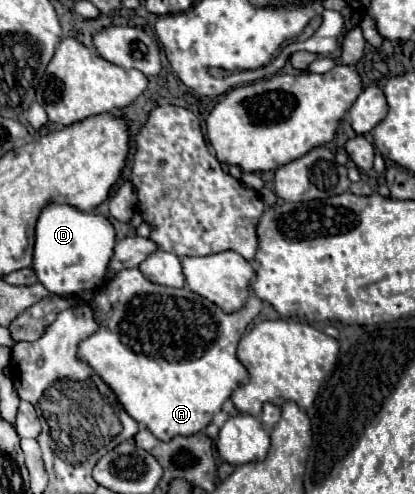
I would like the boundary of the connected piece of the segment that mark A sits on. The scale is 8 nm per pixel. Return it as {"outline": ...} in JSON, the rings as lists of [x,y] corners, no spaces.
{"outline":[[[125,268],[117,272],[91,300],[99,330],[79,344],[79,360],[89,364],[99,378],[113,390],[125,412],[145,424],[161,442],[175,436],[193,436],[201,432],[221,410],[223,402],[241,384],[249,382],[245,366],[237,360],[235,350],[247,324],[261,312],[263,300],[251,296],[239,312],[225,314],[213,302],[197,296],[189,288],[167,288],[147,280],[139,268]]]}

